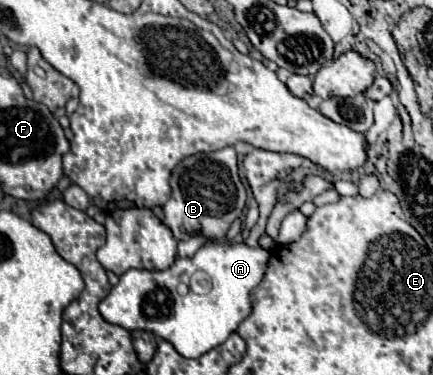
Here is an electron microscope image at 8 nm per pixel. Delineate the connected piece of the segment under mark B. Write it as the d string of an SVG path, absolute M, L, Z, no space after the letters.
M231 146L181 160L171 174L171 190L171 198L163 206L163 224L177 240L185 240L199 232L207 238L223 238L233 220L245 210L247 190L239 178L237 154Z

